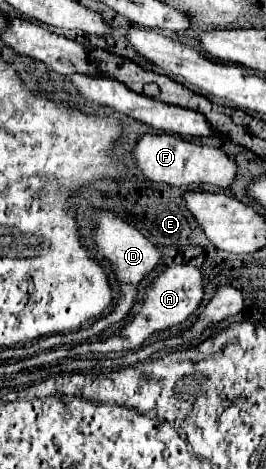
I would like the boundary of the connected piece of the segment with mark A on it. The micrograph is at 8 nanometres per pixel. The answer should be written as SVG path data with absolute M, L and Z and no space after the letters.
M181 264L181 266L171 266L167 268L157 282L145 290L145 296L141 300L141 310L139 314L125 324L125 328L121 332L117 332L113 338L105 340L105 342L97 342L97 344L81 344L81 346L73 346L72 348L61 348L61 356L59 358L79 358L85 354L111 354L111 352L127 352L127 350L139 350L141 344L145 340L149 340L153 334L157 332L165 332L169 328L175 328L179 324L183 324L185 320L189 320L195 310L199 308L201 300L203 300L203 276L197 268Z

